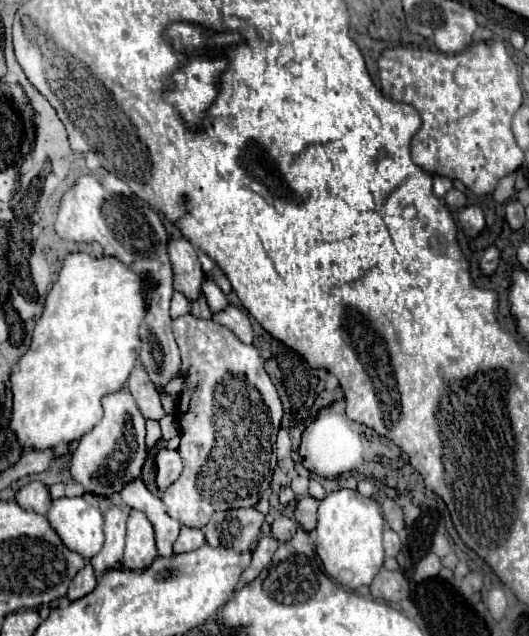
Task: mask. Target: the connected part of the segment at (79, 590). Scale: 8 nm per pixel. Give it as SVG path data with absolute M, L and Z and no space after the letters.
M87 563L87 565L75 575L75 579L71 581L71 587L69 587L69 591L67 591L67 597L69 597L71 601L75 601L75 599L79 599L79 597L91 593L93 589L95 589L95 571L93 571L91 563Z

